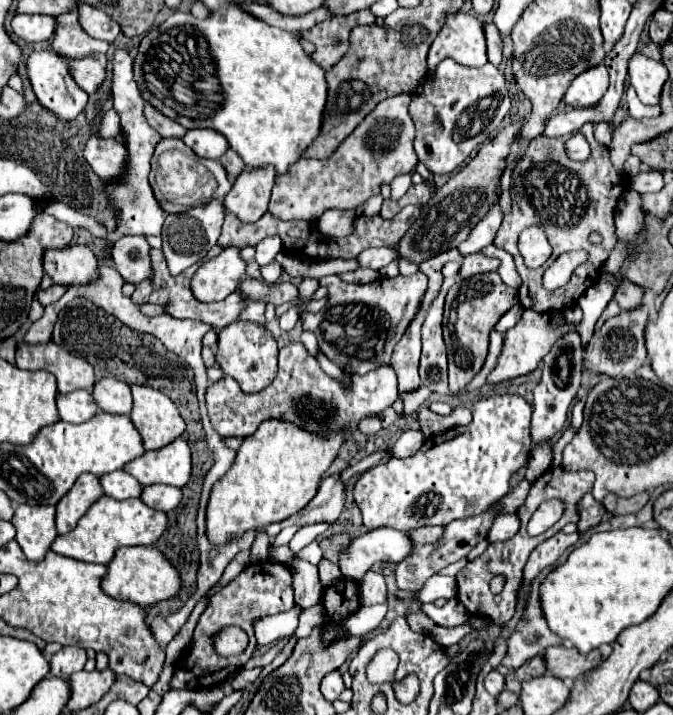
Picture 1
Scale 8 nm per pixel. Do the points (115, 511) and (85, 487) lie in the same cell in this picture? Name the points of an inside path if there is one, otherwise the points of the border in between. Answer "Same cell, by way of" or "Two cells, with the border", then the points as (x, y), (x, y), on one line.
Two cells, with the border (59, 535), (66, 535), (75, 530), (80, 518), (83, 518), (84, 514), (87, 514), (88, 510), (105, 496)

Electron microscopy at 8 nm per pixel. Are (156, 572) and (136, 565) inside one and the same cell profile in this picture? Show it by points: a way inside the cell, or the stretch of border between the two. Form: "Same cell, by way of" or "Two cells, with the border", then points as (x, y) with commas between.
Same cell, by way of (146, 569)

